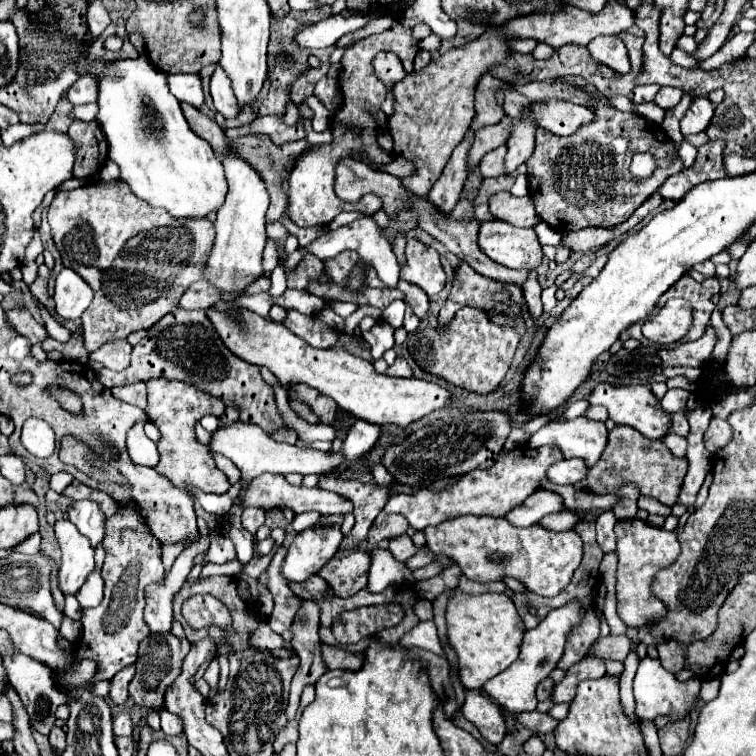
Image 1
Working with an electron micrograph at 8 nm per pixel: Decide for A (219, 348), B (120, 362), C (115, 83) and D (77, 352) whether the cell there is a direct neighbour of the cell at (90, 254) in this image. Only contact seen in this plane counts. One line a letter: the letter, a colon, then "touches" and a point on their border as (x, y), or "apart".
A: touches (160, 318)
B: touches (107, 344)
C: touches (156, 206)
D: touches (84, 345)

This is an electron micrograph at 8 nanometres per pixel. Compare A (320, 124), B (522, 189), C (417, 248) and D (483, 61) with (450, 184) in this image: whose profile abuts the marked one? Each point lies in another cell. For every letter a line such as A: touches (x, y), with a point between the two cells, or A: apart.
A: apart
B: apart
C: apart
D: touches (446, 163)

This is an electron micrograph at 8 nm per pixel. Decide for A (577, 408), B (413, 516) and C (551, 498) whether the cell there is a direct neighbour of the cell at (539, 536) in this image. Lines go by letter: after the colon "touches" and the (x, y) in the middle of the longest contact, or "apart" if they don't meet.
A: apart
B: touches (462, 515)
C: touches (518, 526)

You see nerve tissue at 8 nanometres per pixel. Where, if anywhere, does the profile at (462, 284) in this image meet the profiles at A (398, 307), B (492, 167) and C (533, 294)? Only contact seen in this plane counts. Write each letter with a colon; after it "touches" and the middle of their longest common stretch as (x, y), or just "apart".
A: apart
B: apart
C: touches (523, 296)

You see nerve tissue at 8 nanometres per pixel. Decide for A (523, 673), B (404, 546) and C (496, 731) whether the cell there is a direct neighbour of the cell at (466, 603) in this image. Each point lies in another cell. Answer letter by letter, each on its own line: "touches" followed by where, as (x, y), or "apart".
A: touches (509, 665)
B: apart
C: touches (472, 689)

